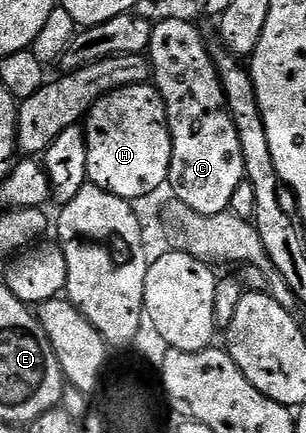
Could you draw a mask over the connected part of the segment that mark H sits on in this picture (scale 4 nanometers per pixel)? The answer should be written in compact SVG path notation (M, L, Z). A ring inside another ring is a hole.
M124 86L103 96L85 115L83 129L87 140L87 172L92 185L134 200L145 198L168 183L171 136L165 105L156 86Z

